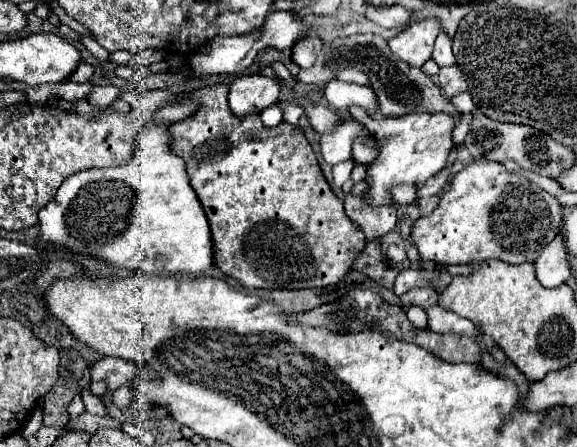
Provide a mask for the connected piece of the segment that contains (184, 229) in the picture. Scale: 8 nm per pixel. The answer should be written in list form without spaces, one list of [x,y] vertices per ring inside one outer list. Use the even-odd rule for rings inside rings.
[[[202,86],[184,88],[178,94],[174,104],[162,106],[154,120],[144,124],[136,134],[132,158],[126,164],[114,168],[92,168],[82,170],[68,176],[62,186],[58,188],[54,200],[44,206],[40,216],[40,240],[50,246],[62,246],[64,250],[72,252],[86,252],[106,260],[112,266],[120,266],[134,272],[144,272],[148,276],[166,276],[166,274],[190,274],[200,276],[214,264],[212,256],[212,242],[210,242],[210,226],[202,204],[190,184],[184,160],[176,156],[170,148],[172,138],[168,136],[170,124],[182,122],[188,116],[200,110],[200,104],[192,98],[194,90]]]

